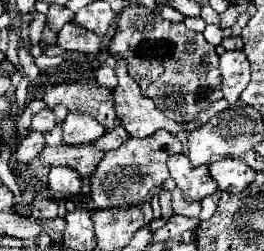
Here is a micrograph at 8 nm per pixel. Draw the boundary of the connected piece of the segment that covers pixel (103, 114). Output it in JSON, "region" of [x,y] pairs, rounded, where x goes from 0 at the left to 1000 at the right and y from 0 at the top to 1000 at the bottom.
{"region":[[[231,331],[193,347],[163,402],[186,434],[239,410],[269,450],[314,450],[360,466],[398,522],[451,506],[451,466],[436,458],[436,355],[367,331]]]}

